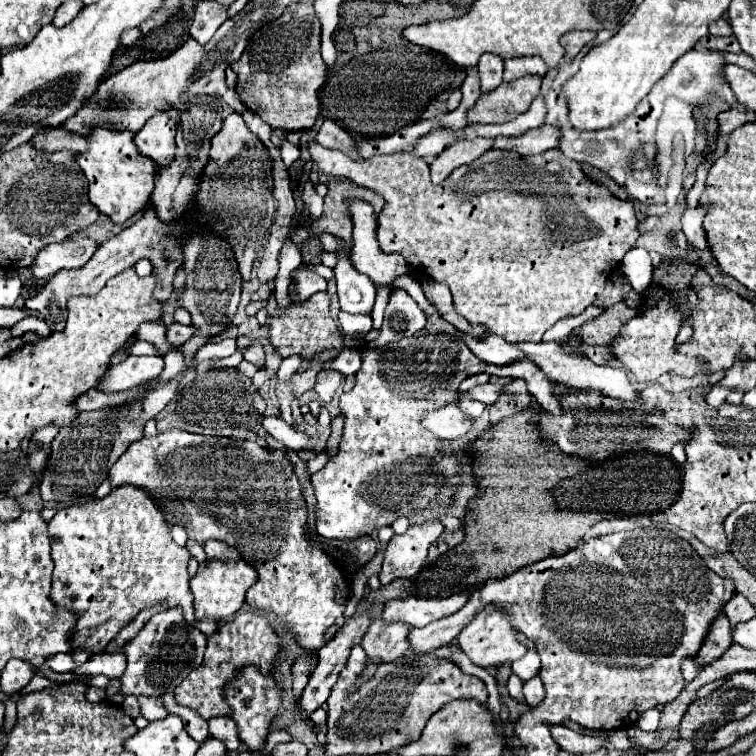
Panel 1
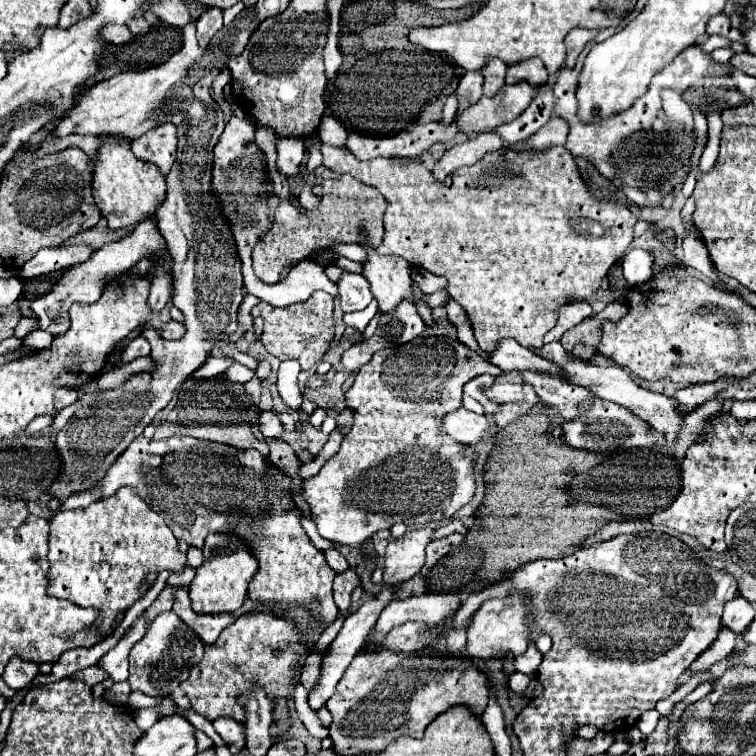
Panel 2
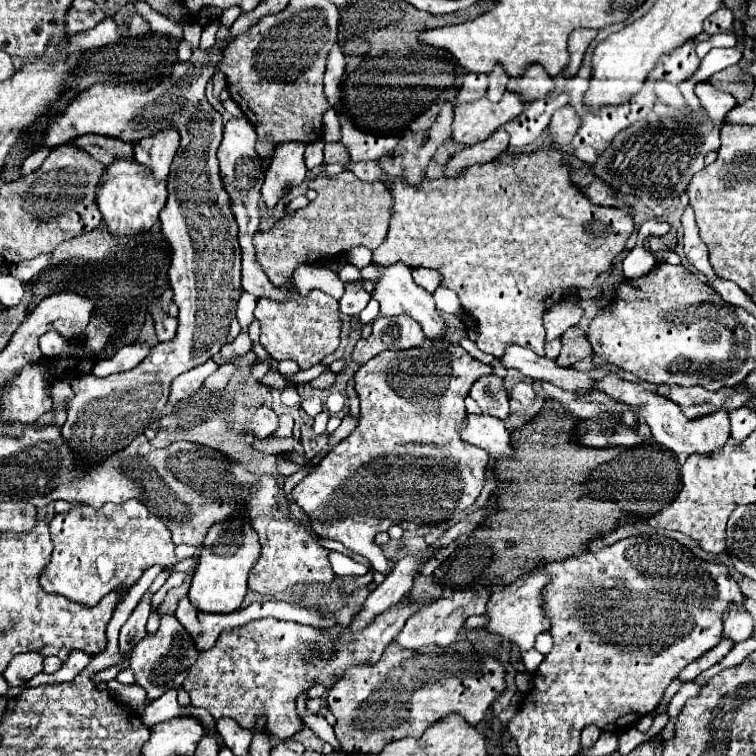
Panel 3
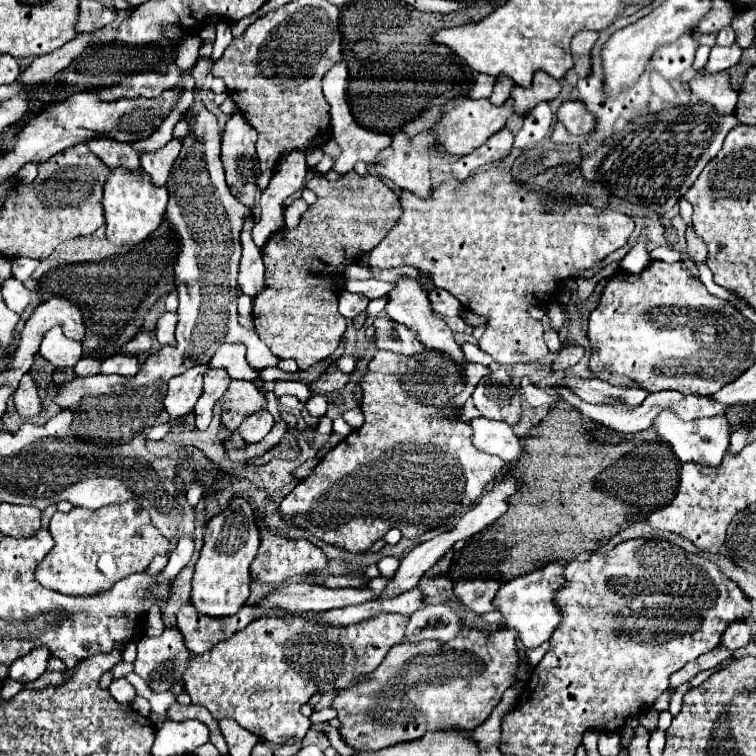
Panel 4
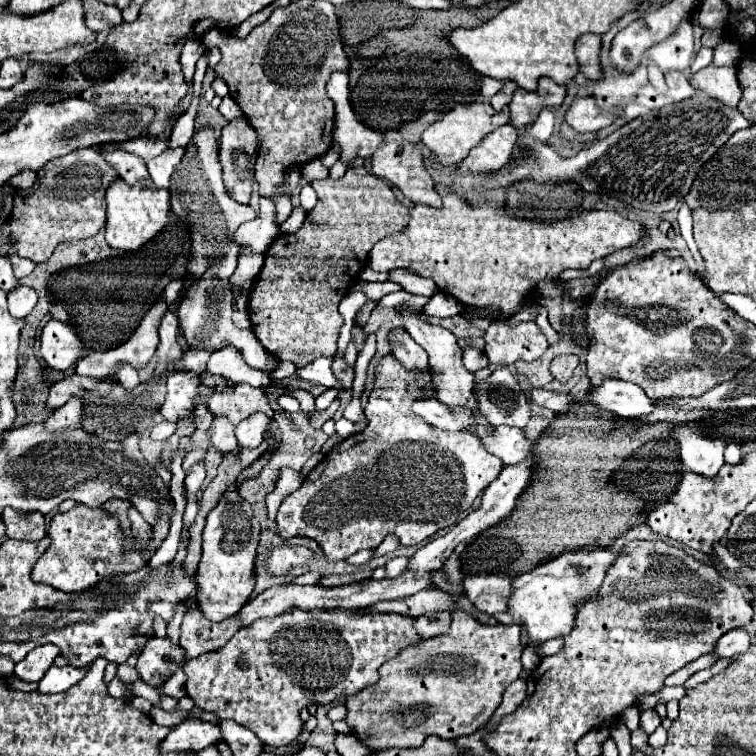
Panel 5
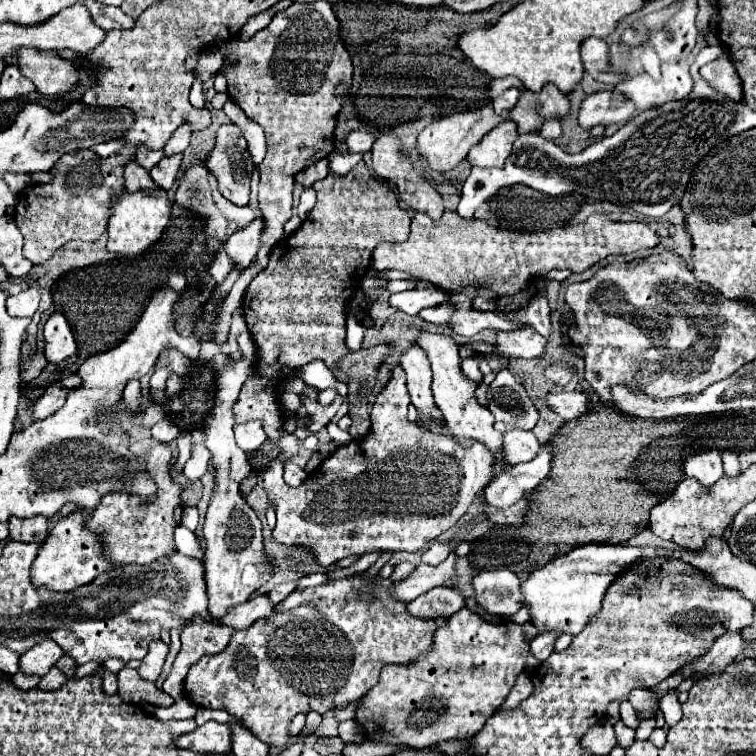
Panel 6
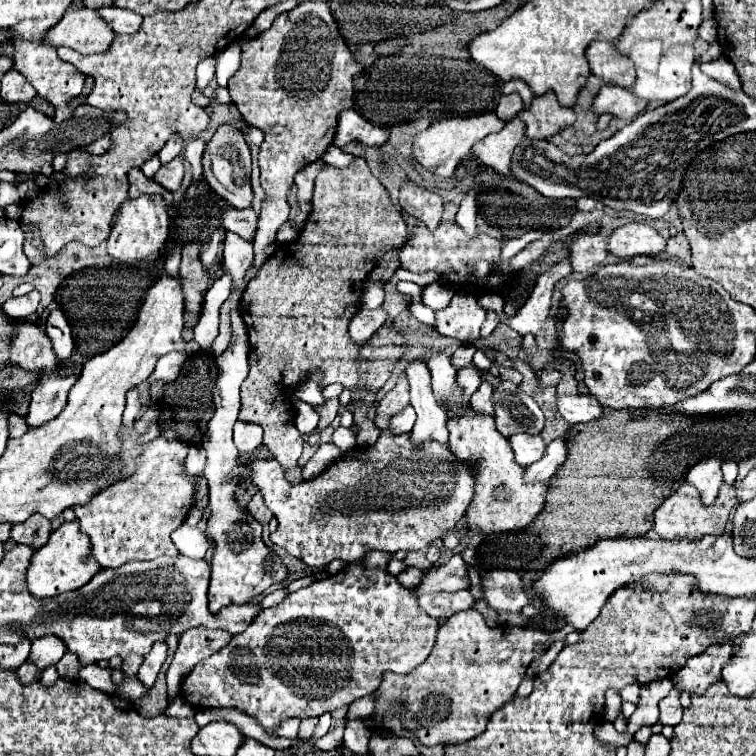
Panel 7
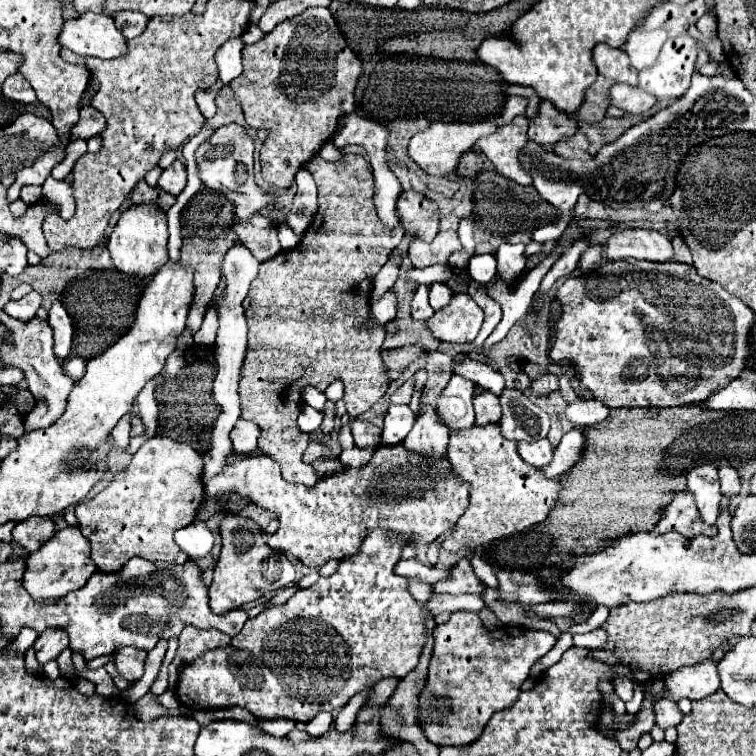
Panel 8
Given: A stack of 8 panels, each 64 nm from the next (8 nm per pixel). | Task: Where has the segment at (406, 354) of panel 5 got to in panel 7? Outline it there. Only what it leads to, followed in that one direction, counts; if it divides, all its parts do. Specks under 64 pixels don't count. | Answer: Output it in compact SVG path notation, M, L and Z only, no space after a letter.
M412 360L406 364L406 378L410 384L410 404L418 418L412 428L412 442L422 444L426 440L448 442L446 412L438 406L430 390L430 370L424 360Z

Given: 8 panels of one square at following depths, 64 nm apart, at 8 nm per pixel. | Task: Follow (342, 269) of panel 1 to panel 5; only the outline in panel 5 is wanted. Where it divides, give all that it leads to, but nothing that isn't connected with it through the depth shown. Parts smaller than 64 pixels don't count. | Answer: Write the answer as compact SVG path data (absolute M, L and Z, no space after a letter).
M348 292L340 302L340 314L346 322L354 322L358 310L366 304L366 296L362 292Z

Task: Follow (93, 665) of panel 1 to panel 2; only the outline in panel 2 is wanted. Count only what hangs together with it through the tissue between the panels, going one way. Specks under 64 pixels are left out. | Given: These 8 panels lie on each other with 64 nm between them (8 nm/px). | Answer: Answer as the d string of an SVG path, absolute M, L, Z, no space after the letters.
M142 616L132 624L130 632L126 632L126 636L116 644L116 648L112 648L106 656L102 656L98 660L98 668L102 668L114 682L122 682L128 678L128 670L126 670L126 662L128 662L128 652L130 648L144 636L146 632L146 624L142 620Z

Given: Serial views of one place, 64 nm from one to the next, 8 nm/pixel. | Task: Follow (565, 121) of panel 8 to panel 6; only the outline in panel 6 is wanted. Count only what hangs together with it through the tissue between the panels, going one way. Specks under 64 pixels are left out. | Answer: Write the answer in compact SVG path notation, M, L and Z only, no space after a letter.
M544 84L540 92L524 90L516 108L510 112L510 120L518 124L518 132L536 132L544 118L562 116L570 108L568 96L560 92L554 84Z

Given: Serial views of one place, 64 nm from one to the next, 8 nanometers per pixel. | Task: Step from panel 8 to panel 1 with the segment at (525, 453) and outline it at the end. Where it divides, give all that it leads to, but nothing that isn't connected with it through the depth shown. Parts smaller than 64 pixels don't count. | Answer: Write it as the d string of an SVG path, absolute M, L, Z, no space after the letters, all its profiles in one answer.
M446 404L434 412L426 412L420 420L422 428L430 430L436 438L456 440L462 438L472 424L472 418L464 416L454 404Z

